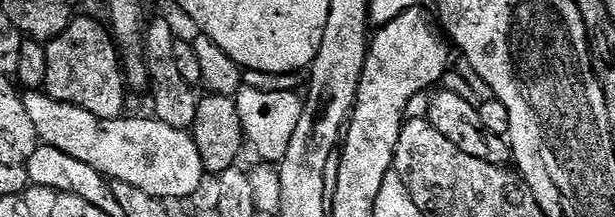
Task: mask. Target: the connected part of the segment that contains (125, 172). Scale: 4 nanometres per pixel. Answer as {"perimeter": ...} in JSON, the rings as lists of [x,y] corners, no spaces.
{"perimeter":[[[30,91],[22,98],[41,144],[56,147],[80,163],[88,163],[111,182],[119,181],[159,199],[190,197],[207,176],[193,136],[185,129],[168,127],[153,116],[120,116],[100,119],[70,103],[60,103],[44,91]]]}

